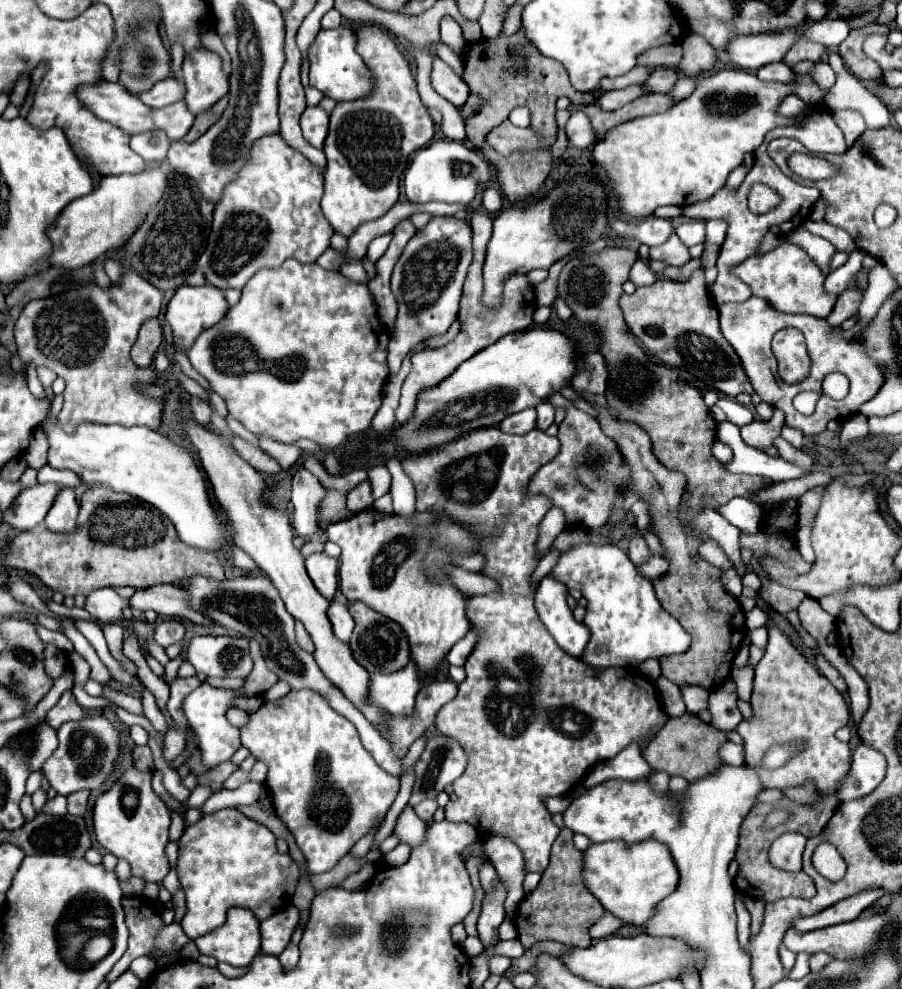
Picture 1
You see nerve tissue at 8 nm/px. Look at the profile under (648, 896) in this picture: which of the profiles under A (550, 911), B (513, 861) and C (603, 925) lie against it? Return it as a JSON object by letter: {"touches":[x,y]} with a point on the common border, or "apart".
{"A":{"touches":[586,886]},"B":"apart","C":{"touches":[615,916]}}

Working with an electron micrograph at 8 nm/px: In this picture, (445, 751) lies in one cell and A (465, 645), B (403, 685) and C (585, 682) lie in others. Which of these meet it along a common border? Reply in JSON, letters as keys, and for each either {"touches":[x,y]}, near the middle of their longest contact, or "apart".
{"A":"apart","B":"apart","C":{"touches":[462,747]}}

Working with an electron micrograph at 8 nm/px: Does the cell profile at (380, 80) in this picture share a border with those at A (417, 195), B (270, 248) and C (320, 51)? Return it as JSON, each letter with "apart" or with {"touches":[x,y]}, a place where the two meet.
{"A":{"touches":[411,156]},"B":{"touches":[320,202]},"C":{"touches":[364,65]}}

